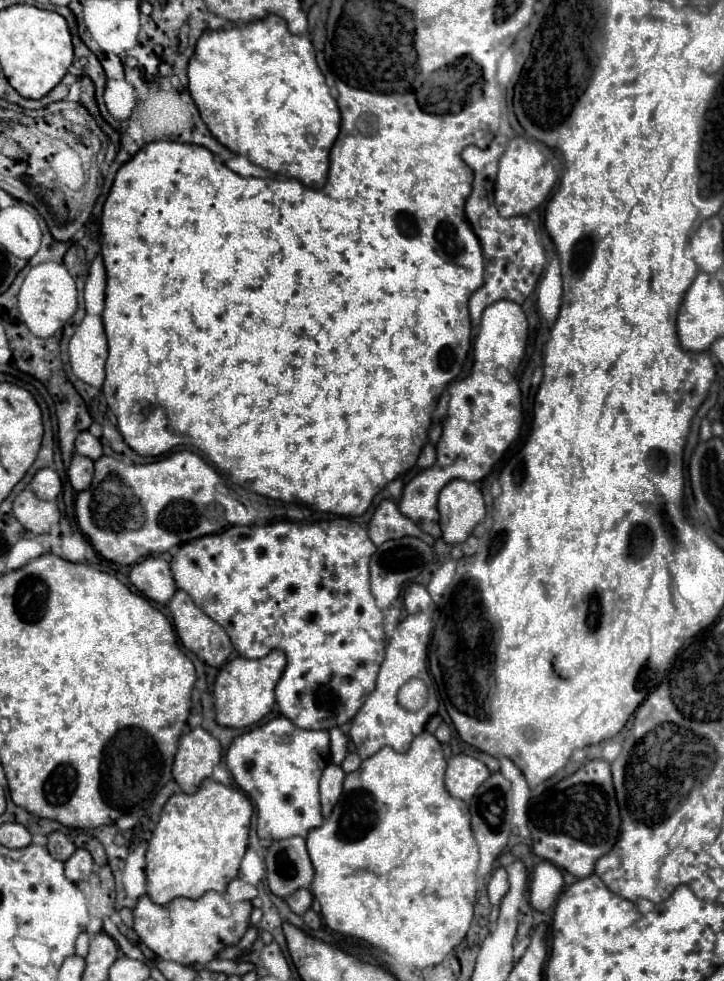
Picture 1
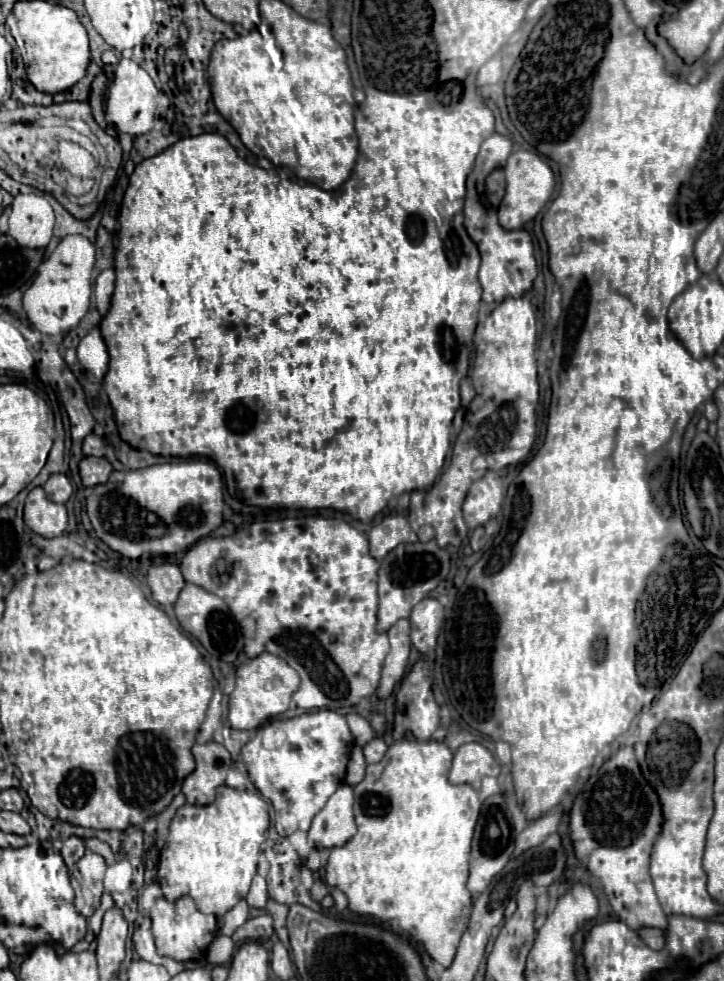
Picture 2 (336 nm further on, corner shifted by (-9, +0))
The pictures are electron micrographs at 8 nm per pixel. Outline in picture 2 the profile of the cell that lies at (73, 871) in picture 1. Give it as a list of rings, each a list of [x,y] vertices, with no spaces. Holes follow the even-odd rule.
[[[86,852],[68,872],[72,888],[76,892],[74,908],[78,914],[90,918],[94,910],[100,906],[102,898],[102,878],[106,872],[106,862],[102,856],[94,852]]]

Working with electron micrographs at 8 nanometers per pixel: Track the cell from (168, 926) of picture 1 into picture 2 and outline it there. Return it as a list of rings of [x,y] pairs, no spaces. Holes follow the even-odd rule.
[[[182,896],[176,902],[166,902],[166,898],[158,898],[154,908],[150,910],[150,918],[152,918],[152,934],[156,938],[156,948],[158,954],[162,956],[170,956],[174,960],[204,960],[204,952],[208,948],[208,944],[214,940],[216,936],[216,916],[212,914],[202,914],[192,898]]]

